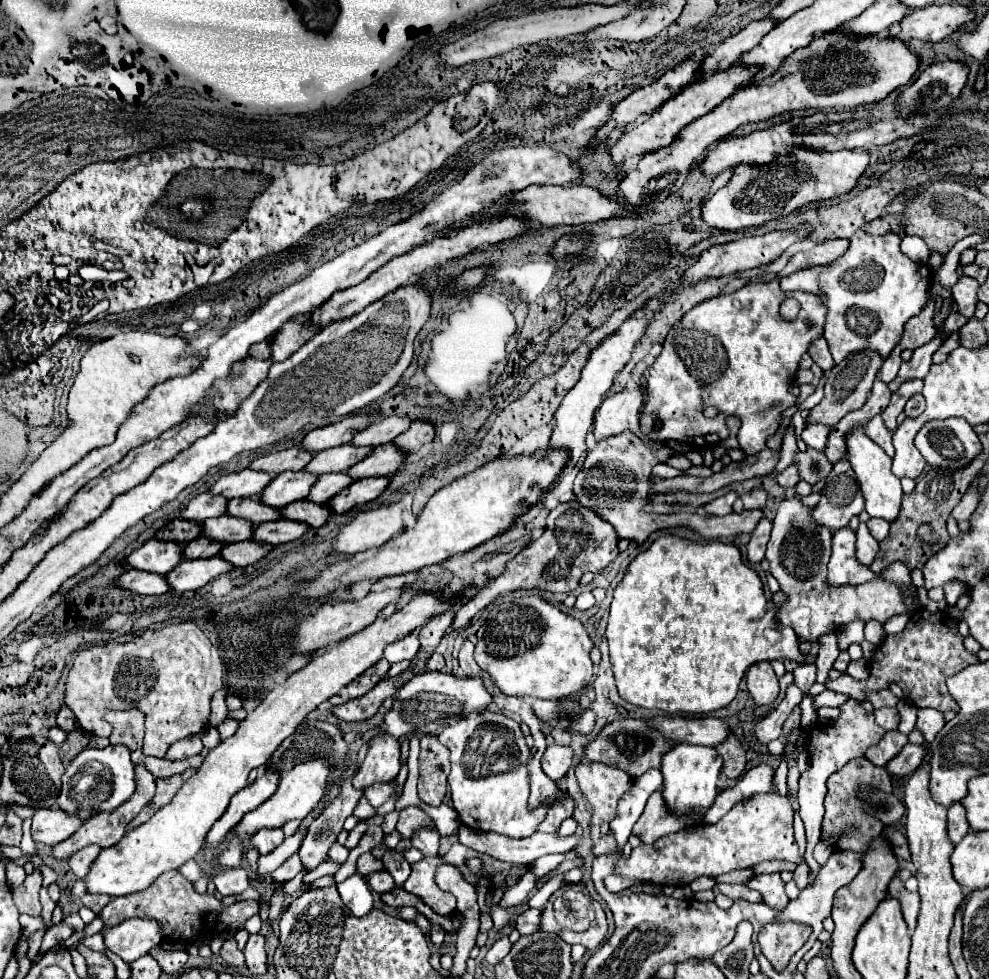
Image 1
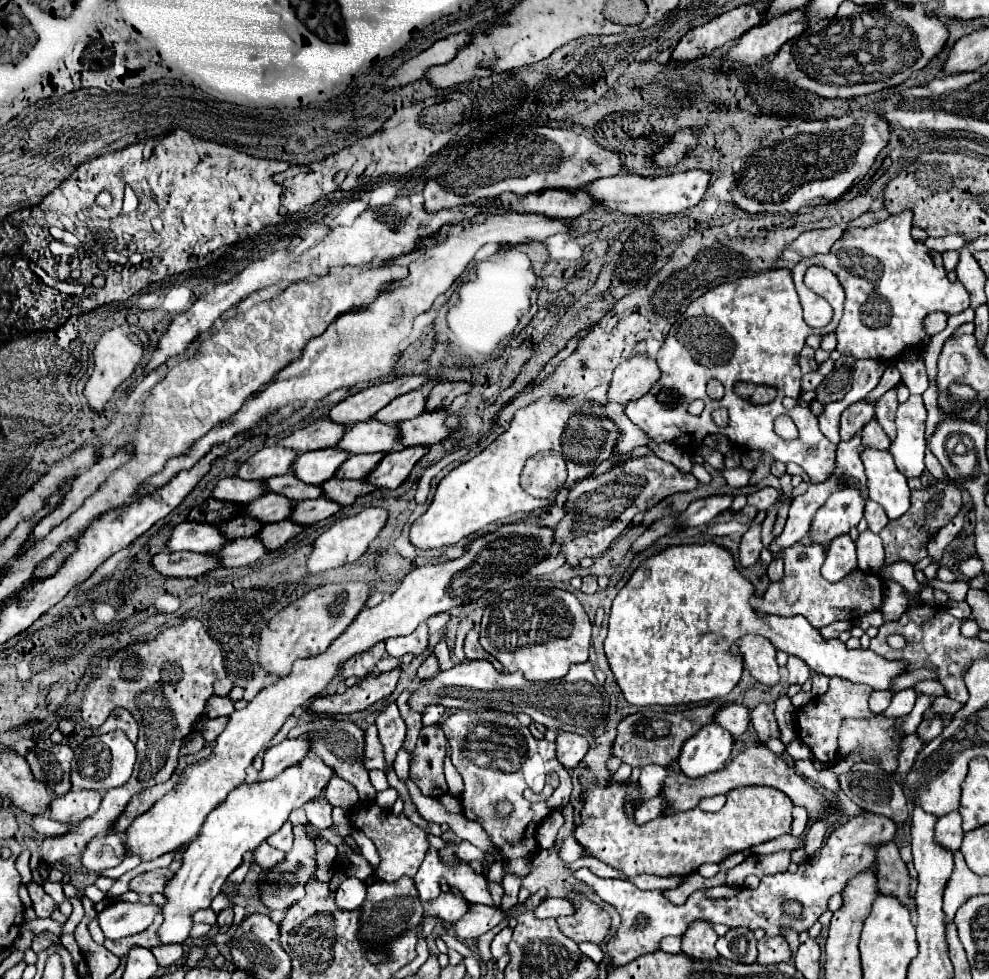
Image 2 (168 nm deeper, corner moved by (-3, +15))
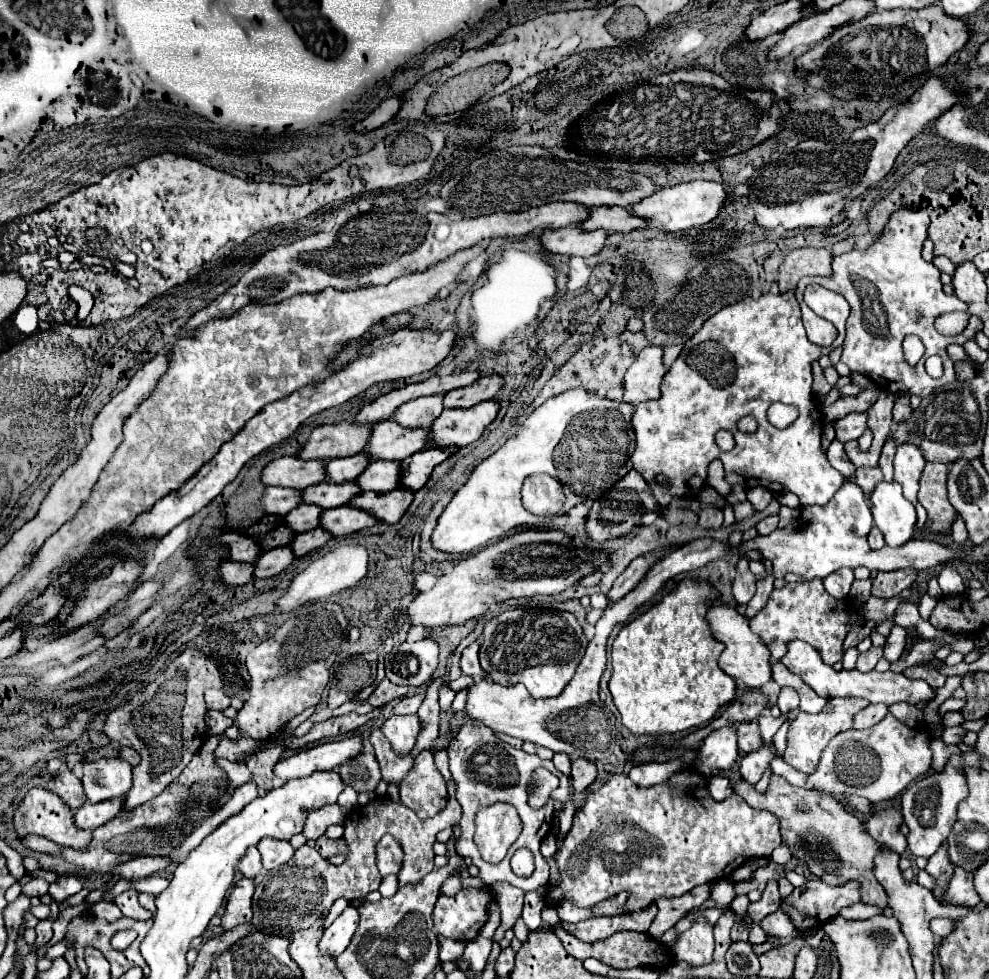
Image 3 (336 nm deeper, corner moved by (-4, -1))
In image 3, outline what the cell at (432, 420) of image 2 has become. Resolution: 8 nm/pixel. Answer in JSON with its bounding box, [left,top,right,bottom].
[429,400,499,448]

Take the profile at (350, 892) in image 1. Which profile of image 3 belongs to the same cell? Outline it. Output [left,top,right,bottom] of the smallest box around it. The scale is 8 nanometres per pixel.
[319,906,359,956]

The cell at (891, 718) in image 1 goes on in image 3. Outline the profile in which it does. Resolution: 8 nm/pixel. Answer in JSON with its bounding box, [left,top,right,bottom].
[853,704,889,730]

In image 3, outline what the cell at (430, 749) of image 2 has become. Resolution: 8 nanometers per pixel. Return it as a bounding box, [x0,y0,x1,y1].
[399,750,447,818]

